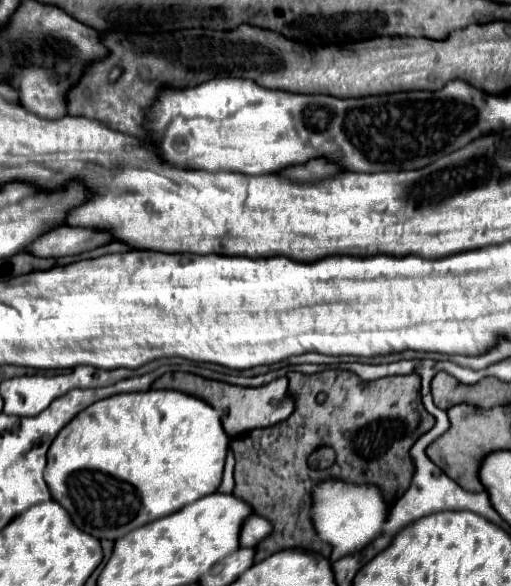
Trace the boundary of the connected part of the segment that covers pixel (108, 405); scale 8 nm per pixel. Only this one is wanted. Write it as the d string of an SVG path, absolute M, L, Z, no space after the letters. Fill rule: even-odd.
M147 391L147 393L121 393L121 395L113 395L109 399L101 399L97 403L93 403L89 407L89 411L81 411L69 425L63 427L63 431L57 435L57 439L53 441L49 453L47 453L47 469L45 469L45 481L51 489L53 499L71 515L73 523L83 529L85 533L97 537L97 539L121 539L121 535L127 535L129 531L143 527L145 523L157 521L165 515L171 515L175 511L179 511L181 507L209 495L215 493L217 487L221 485L221 471L225 465L225 455L229 449L229 437L225 435L225 429L221 427L221 419L217 415L217 411L207 405L205 401L181 393L181 391Z

